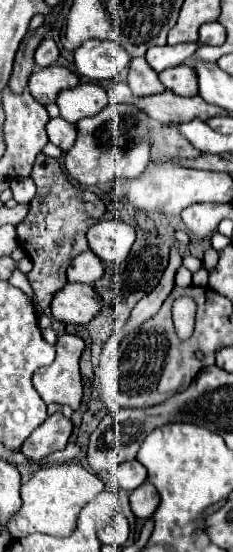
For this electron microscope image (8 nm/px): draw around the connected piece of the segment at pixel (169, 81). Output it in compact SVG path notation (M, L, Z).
M186 64L160 72L160 80L168 90L172 90L178 96L196 96L198 94L196 70Z

